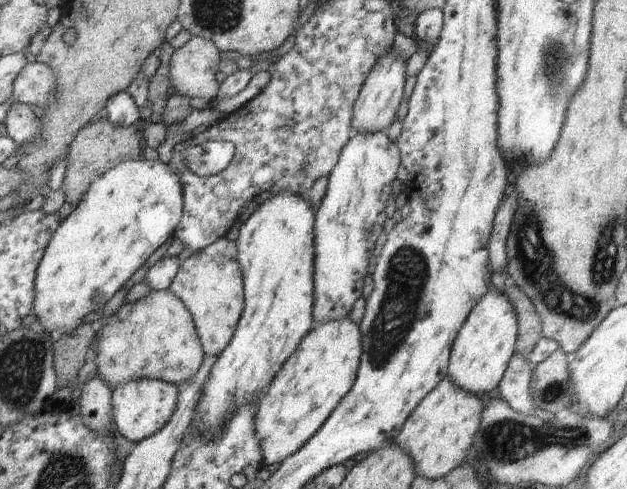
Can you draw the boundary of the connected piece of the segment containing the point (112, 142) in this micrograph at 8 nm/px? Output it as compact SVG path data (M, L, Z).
M100 119L82 127L70 143L68 159L66 160L66 175L61 189L66 195L66 203L77 205L84 199L90 183L94 183L102 173L110 171L114 165L122 163L124 159L143 159L143 139L146 122L139 120L130 127L116 127L108 119Z

